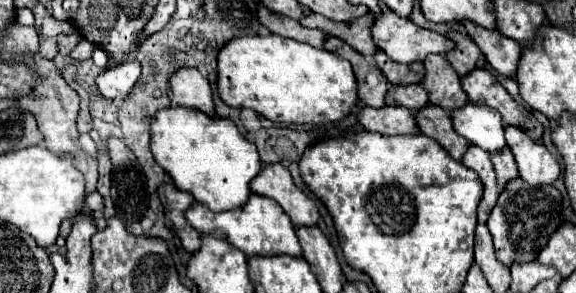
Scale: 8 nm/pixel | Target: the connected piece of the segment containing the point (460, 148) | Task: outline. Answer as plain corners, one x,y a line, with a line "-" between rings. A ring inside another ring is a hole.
426,105
416,113
416,123
420,133
436,139
452,155
452,159
462,161
470,143
452,129
452,117
448,111
436,105

